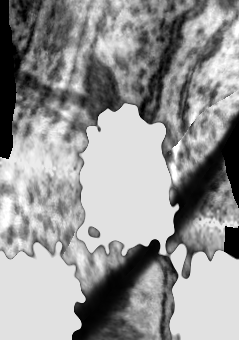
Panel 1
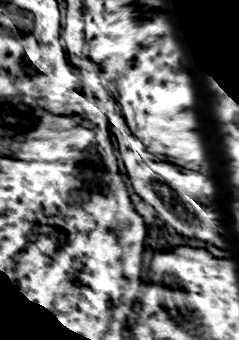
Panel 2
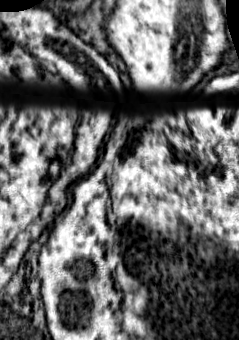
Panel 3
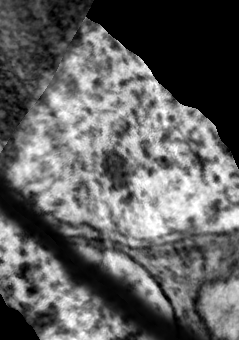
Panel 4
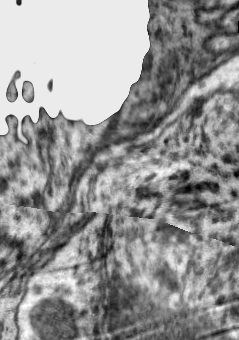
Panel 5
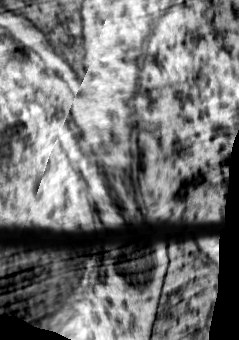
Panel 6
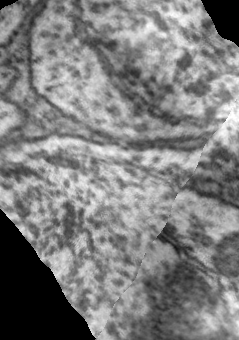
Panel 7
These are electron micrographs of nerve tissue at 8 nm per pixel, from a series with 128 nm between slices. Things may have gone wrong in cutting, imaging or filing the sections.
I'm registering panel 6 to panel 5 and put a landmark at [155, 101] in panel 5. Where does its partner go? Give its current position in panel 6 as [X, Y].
[53, 30]

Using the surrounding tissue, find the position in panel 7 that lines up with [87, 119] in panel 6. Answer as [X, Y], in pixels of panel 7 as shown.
[97, 125]

